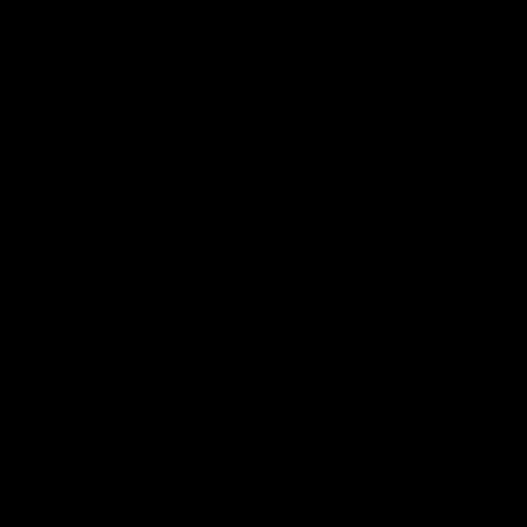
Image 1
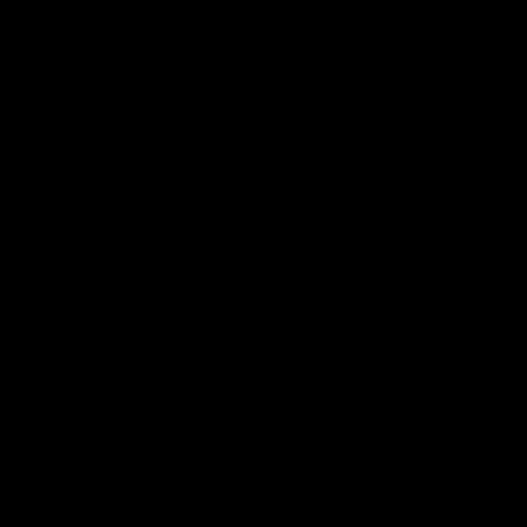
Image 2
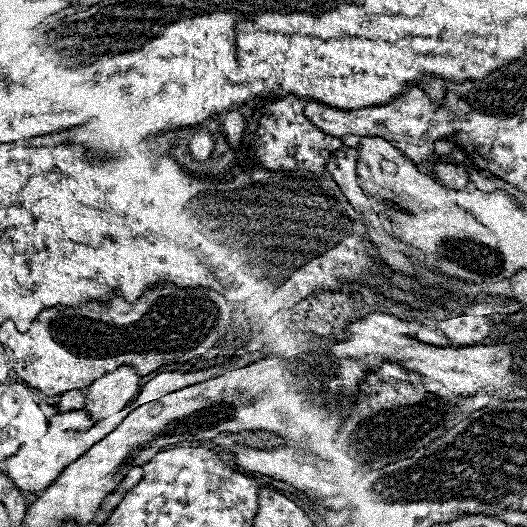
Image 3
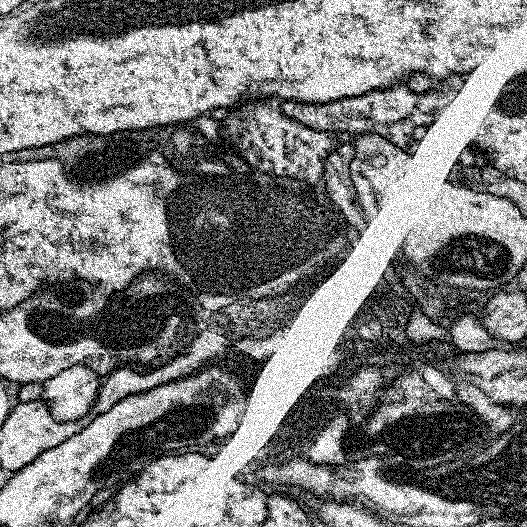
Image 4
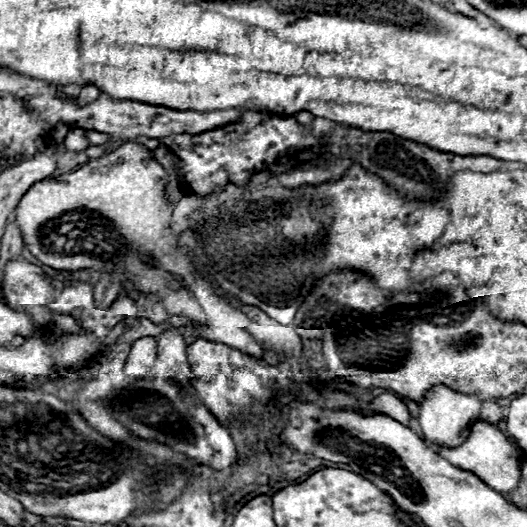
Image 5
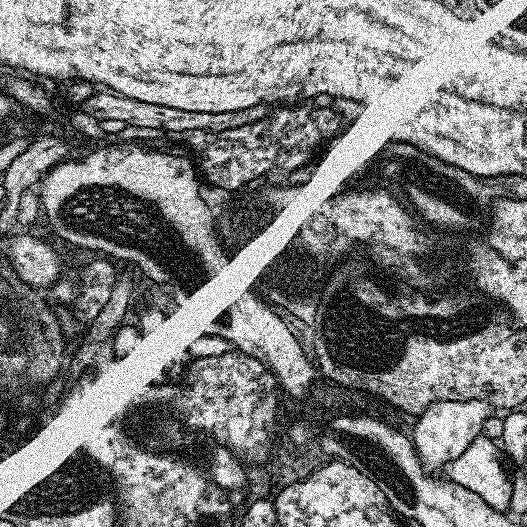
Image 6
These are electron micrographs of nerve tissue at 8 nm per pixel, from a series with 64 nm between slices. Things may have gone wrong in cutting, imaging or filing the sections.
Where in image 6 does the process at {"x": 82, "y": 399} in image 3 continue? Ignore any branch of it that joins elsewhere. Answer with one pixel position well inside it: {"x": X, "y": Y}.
{"x": 493, "y": 428}

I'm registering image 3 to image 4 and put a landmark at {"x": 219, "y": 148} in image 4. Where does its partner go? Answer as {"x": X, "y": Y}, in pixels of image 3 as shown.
{"x": 231, "y": 156}

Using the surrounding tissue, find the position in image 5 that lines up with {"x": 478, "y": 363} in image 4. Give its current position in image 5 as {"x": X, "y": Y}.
{"x": 100, "y": 338}

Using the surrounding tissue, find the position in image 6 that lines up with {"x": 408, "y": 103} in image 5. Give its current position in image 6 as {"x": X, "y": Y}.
{"x": 431, "y": 117}

